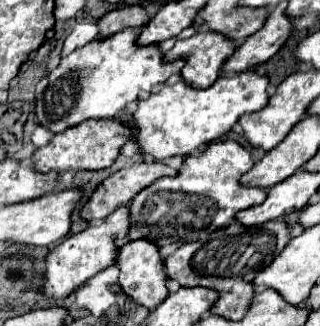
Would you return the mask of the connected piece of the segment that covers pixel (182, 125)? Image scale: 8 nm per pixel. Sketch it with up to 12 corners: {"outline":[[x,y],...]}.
{"outline":[[268,76],[184,80],[138,102],[136,142],[188,156],[270,100]]}

